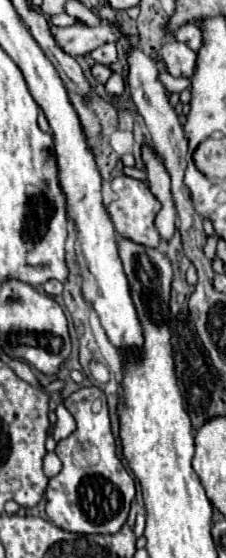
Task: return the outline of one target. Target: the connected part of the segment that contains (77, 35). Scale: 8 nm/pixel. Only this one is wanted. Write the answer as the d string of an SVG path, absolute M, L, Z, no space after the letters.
M100 23L98 27L88 27L88 25L54 27L52 25L50 33L58 43L58 47L72 57L86 55L108 41L116 43L124 35L118 25L104 25L104 23Z

